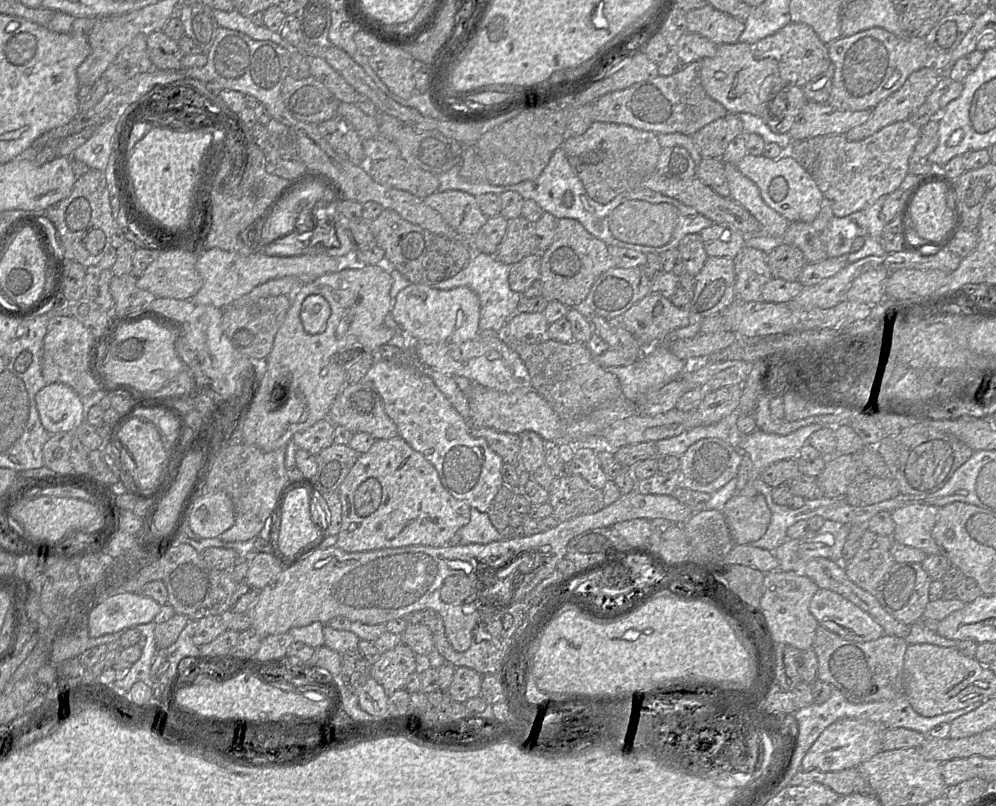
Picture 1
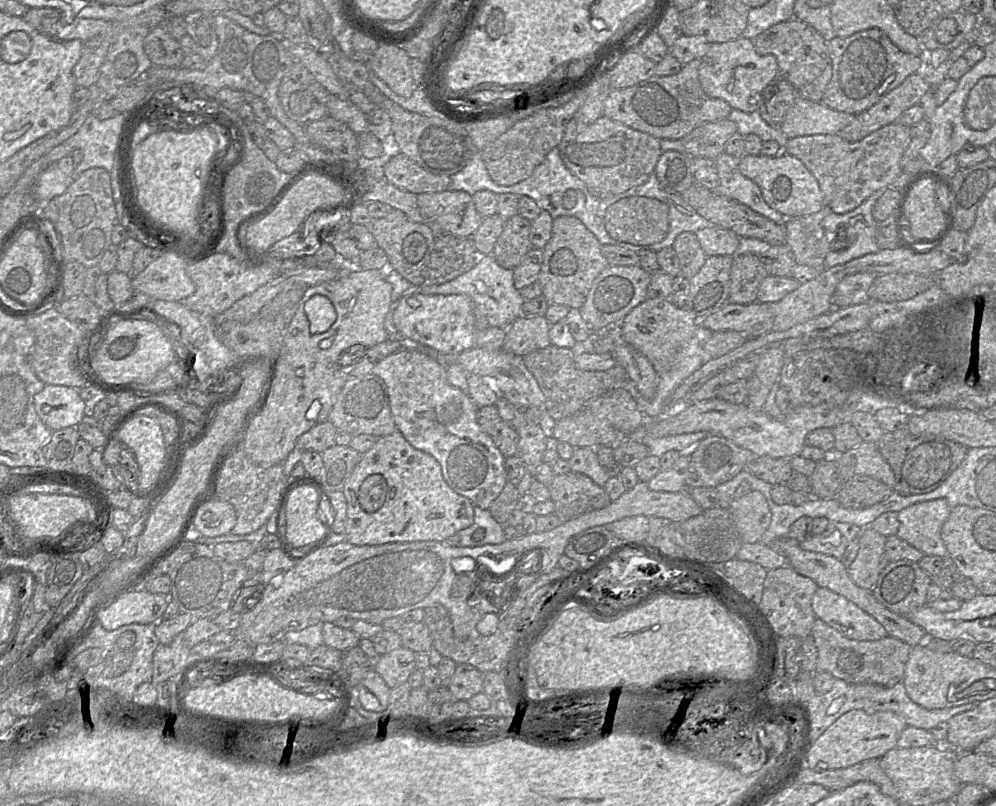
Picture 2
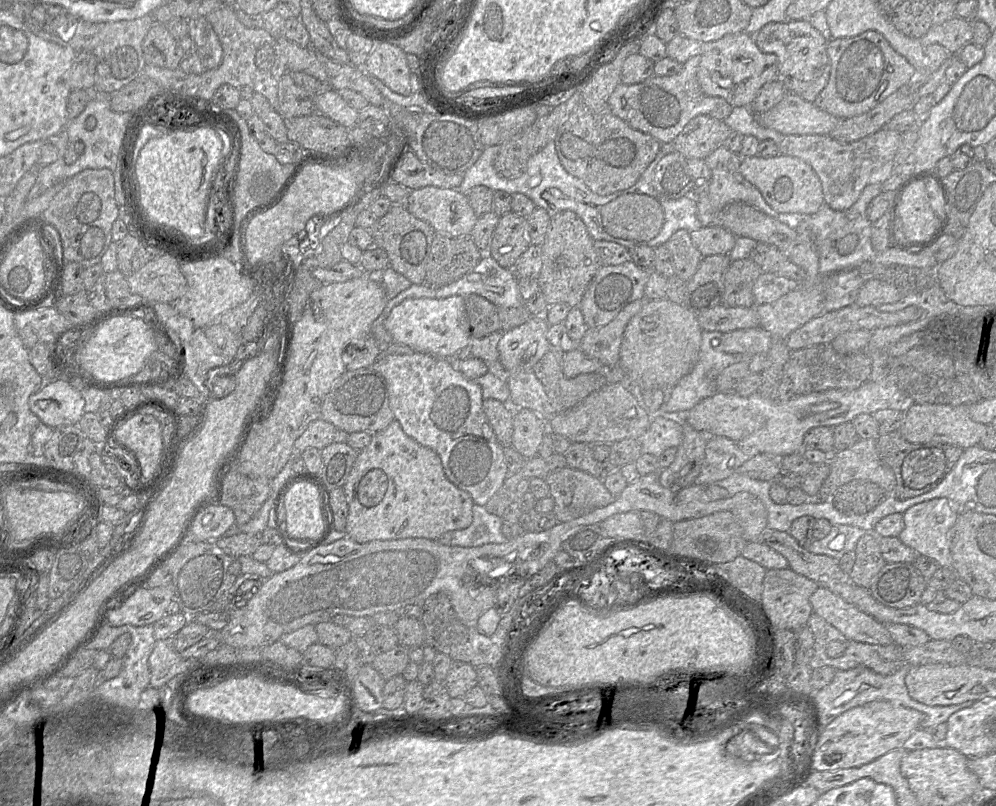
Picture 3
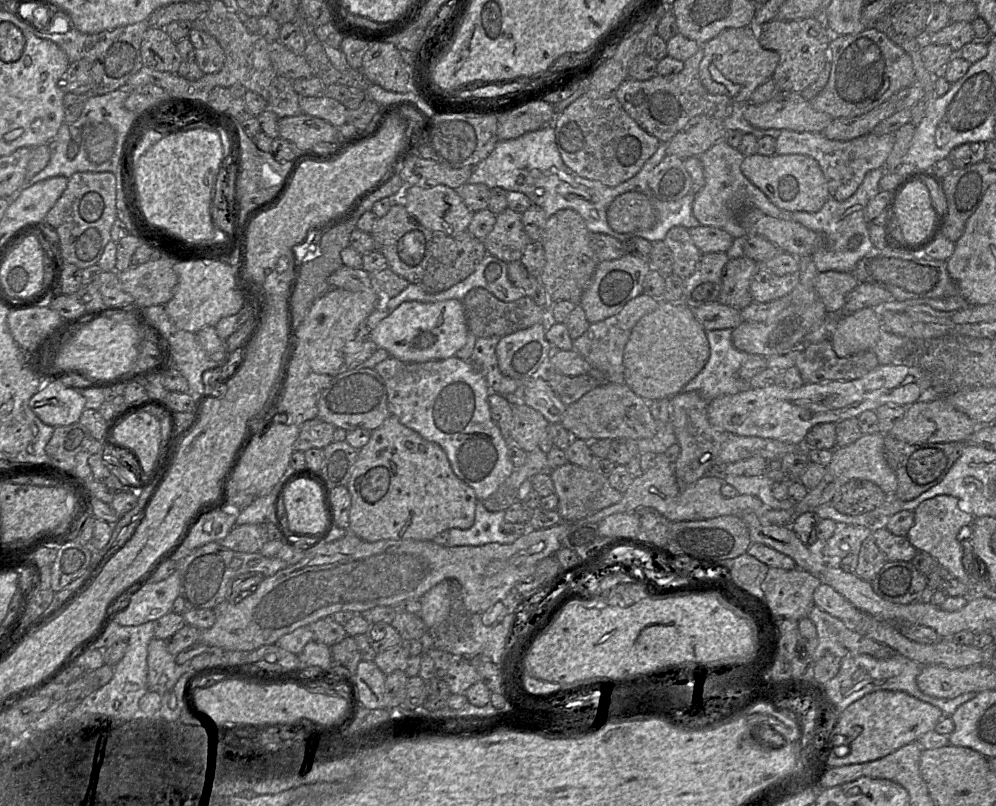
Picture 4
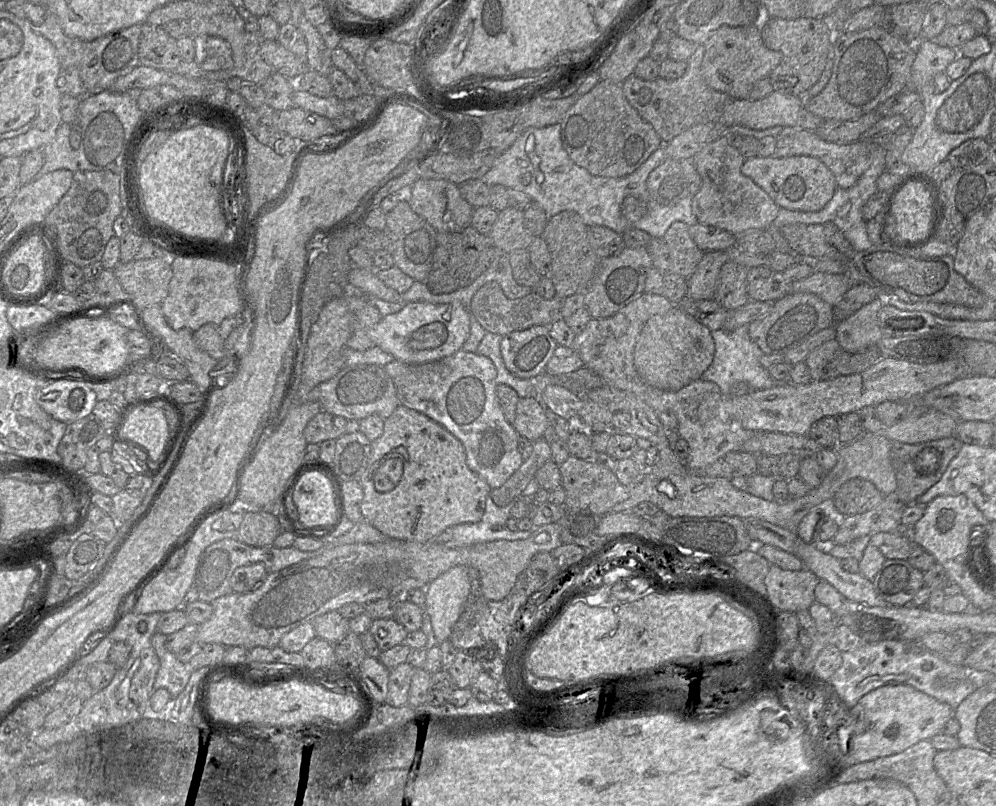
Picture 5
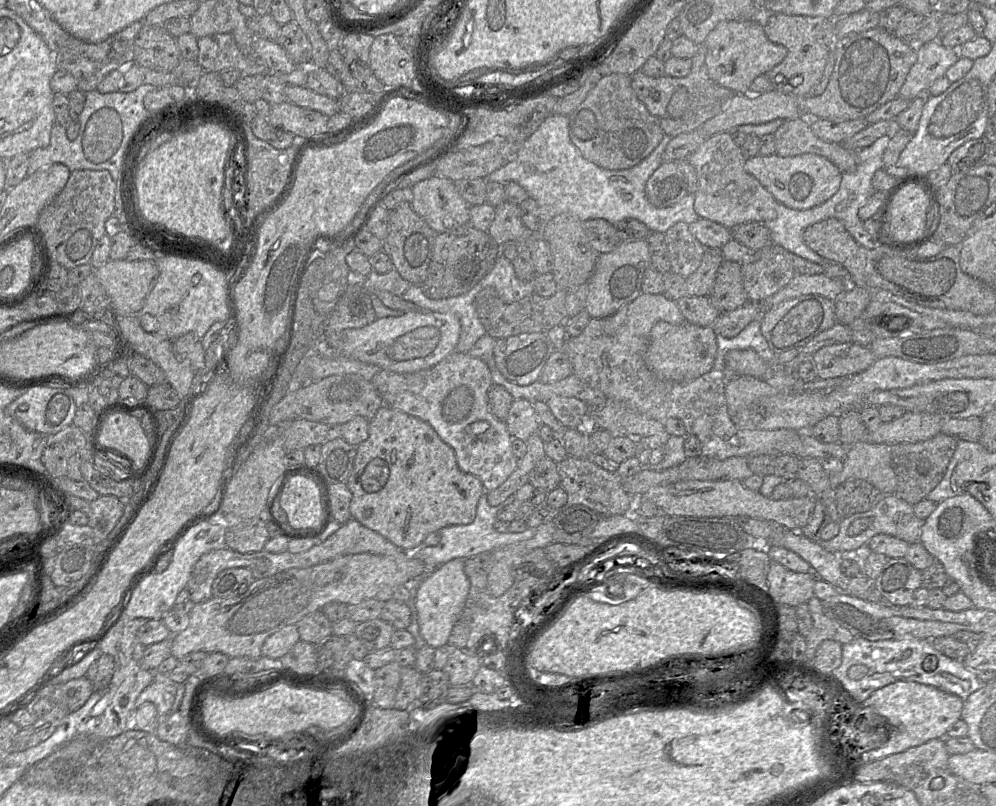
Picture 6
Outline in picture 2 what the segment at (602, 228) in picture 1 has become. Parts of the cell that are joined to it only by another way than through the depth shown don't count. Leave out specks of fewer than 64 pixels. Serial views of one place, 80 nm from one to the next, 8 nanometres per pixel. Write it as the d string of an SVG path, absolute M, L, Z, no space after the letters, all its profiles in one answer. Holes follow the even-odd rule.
M557 147L553 148L527 179L510 186L495 183L485 166L481 151L475 153L466 165L450 176L447 190L460 190L475 194L480 190L490 190L495 194L512 193L532 198L541 210L552 216L575 216L590 230L601 245L611 244L633 251L652 250L658 252L672 247L676 237L682 232L695 233L711 226L711 223L698 214L679 193L664 190L654 173L641 185L615 195L600 199L593 196L585 184L572 174L563 163Z

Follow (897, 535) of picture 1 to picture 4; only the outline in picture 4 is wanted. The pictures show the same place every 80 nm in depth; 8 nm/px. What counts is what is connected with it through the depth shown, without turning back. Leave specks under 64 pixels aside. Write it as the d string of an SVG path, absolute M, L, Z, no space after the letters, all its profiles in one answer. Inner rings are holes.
M939 495L923 501L914 511L914 524L906 537L917 550L930 554L937 563L947 569L969 588L969 596L978 595L978 577L968 573L963 565L963 546L958 534L963 527L971 526L975 517L963 508L963 503L950 495Z

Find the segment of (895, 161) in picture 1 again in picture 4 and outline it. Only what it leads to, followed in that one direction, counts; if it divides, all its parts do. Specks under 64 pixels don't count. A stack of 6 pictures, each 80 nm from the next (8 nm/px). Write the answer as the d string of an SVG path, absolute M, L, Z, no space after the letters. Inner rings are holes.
M781 130L776 139L776 154L807 155L815 159L826 178L830 197L837 201L850 198L871 170L884 168L894 146L894 135L870 133L849 141L828 139L823 133Z

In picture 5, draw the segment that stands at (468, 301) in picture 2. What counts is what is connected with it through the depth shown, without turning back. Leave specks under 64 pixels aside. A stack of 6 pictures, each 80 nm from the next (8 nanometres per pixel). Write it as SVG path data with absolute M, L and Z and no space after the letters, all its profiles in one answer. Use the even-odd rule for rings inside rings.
M406 304L397 313L388 315L372 328L367 335L373 345L392 356L393 360L407 365L436 362L459 352L469 326L469 312L462 305L413 305Z

